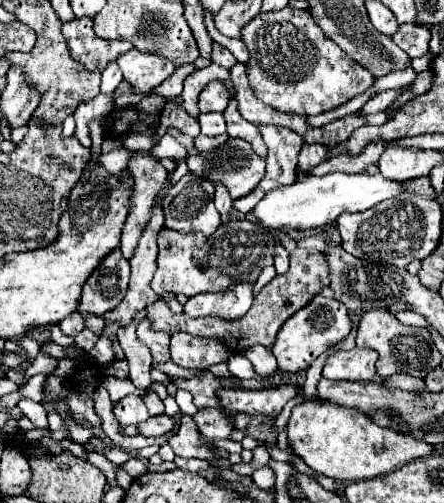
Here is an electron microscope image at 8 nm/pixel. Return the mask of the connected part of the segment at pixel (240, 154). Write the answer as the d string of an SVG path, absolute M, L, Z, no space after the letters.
M230 137L224 145L216 147L214 151L202 153L196 159L192 155L188 155L188 167L192 173L198 171L210 179L220 179L226 185L226 189L230 191L232 199L240 199L240 197L246 197L248 193L252 193L256 189L256 185L262 181L262 177L266 173L266 159L260 157L248 141Z

